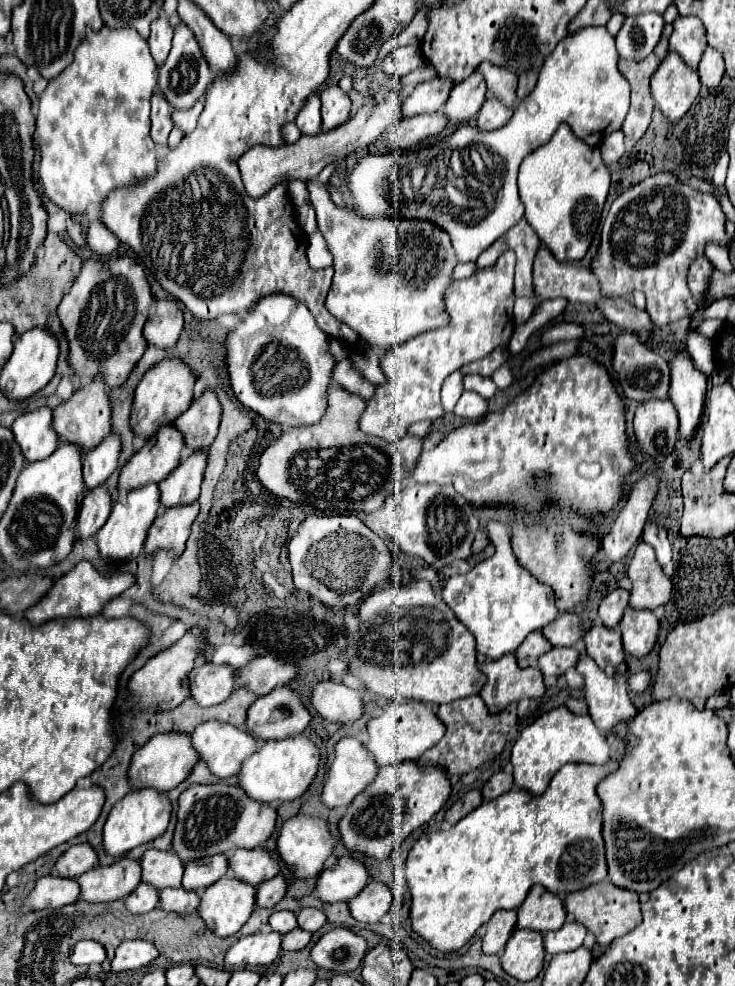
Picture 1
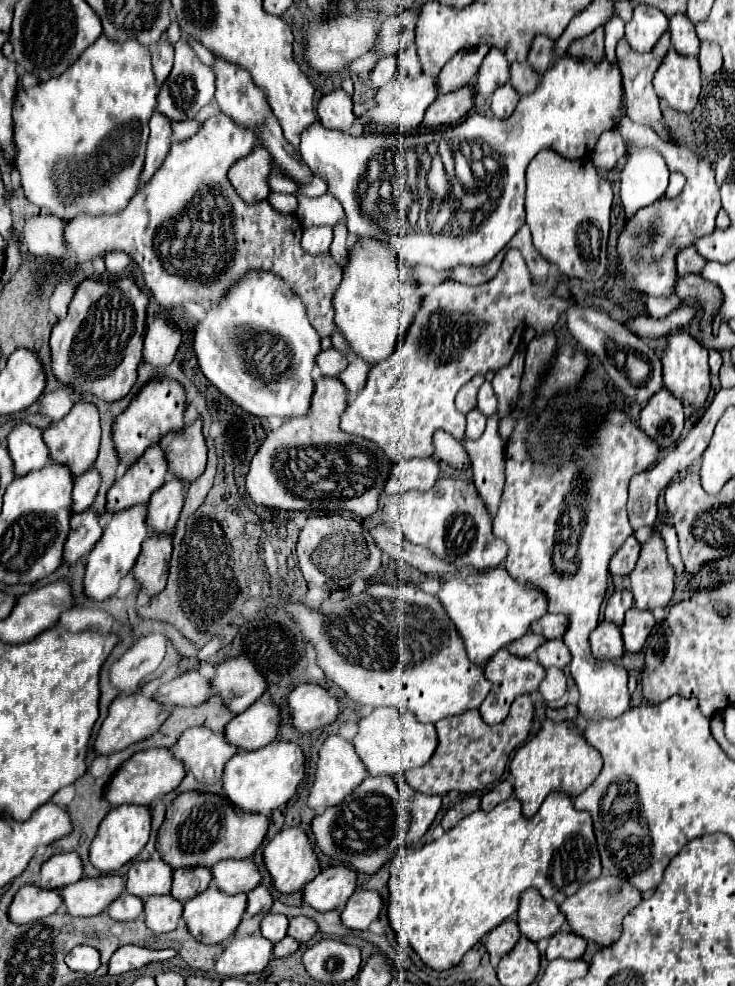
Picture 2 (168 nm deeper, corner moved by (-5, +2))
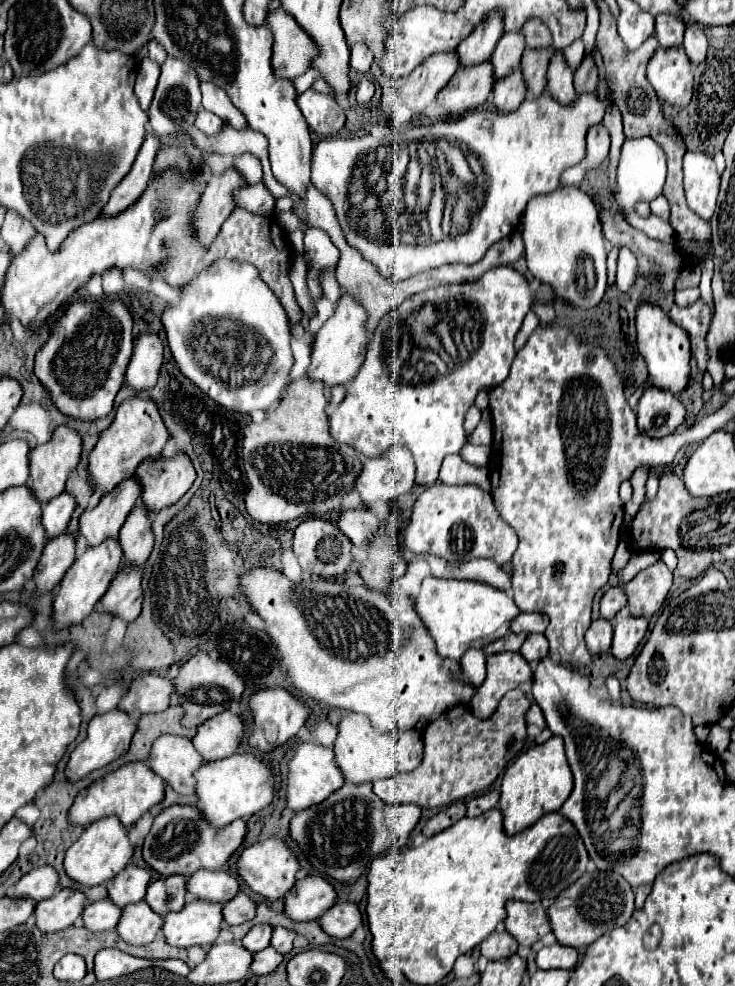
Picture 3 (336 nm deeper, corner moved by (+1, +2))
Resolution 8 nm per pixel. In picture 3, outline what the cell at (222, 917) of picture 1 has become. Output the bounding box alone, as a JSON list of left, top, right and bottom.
[162,900,224,948]

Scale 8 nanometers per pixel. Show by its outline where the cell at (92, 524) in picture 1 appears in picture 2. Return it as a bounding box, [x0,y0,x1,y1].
[62,508,102,566]

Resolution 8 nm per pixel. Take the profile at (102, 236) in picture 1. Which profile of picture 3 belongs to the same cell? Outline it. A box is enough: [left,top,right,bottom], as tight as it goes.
[102,268,124,294]

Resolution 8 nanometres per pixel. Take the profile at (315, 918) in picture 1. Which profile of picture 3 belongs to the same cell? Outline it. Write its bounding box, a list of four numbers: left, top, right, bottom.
[272,926,298,954]

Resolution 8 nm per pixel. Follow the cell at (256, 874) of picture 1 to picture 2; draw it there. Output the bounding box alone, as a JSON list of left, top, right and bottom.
[210,860,260,894]

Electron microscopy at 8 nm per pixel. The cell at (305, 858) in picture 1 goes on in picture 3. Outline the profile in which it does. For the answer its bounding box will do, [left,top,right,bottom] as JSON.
[238,838,300,900]

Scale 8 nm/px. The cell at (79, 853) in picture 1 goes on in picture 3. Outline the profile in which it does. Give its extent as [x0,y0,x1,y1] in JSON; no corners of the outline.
[14,866,60,902]

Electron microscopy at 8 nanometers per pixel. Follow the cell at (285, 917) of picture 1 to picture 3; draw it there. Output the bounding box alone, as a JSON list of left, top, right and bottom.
[242,924,274,954]

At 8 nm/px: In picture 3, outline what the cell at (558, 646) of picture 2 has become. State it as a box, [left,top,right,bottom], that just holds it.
[520,634,548,662]

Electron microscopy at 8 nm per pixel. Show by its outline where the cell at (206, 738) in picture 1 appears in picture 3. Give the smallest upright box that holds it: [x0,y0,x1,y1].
[148,736,204,794]

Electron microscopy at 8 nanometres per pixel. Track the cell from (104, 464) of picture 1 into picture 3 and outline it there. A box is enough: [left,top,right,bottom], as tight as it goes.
[42,492,76,538]

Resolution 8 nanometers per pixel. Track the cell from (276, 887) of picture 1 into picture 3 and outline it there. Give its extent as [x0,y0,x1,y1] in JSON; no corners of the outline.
[224,892,256,926]

